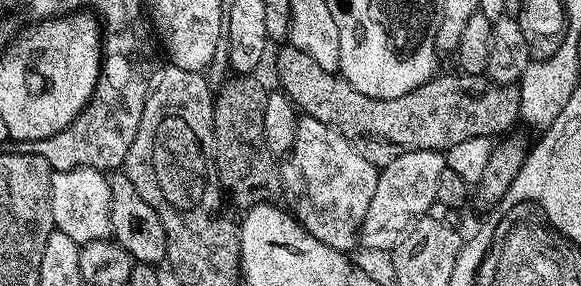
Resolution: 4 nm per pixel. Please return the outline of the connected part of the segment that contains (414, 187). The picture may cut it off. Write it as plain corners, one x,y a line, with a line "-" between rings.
412,151
395,157
395,161
380,168
375,197
371,197
367,217
363,217
360,246
369,251
392,252
410,227
432,212
429,210
437,203
435,188
439,185
439,173
443,173
445,166
445,156
440,151

